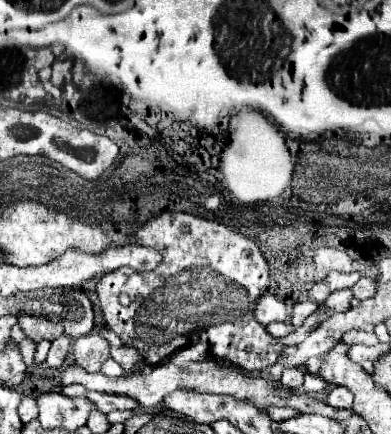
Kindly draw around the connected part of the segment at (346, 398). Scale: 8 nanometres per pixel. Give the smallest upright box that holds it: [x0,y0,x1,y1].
[326,387,352,409]

